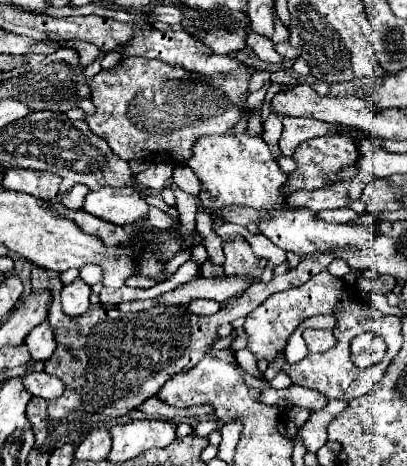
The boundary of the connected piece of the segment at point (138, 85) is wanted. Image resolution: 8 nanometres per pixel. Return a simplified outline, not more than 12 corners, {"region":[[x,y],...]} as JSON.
{"region":[[138,56],[90,78],[118,158],[184,164],[232,130],[248,76]]}

